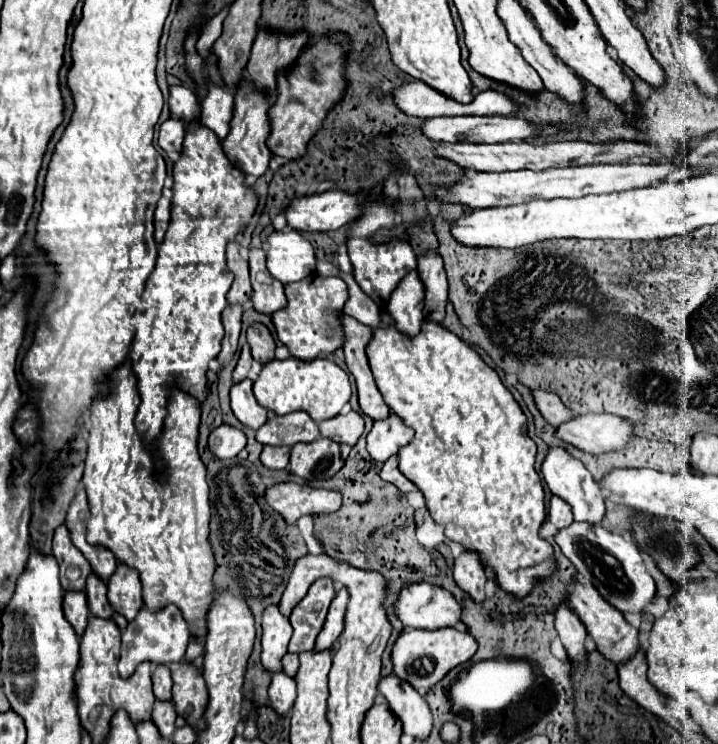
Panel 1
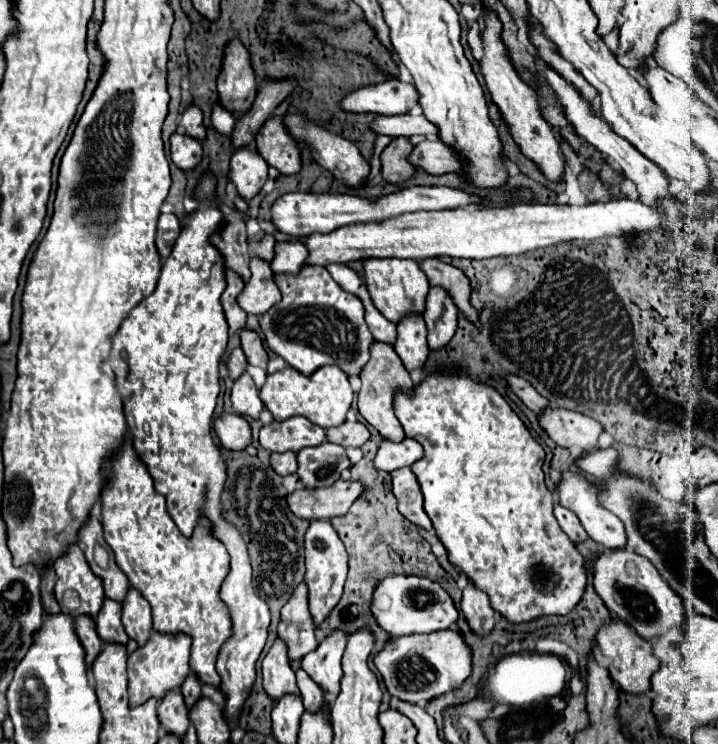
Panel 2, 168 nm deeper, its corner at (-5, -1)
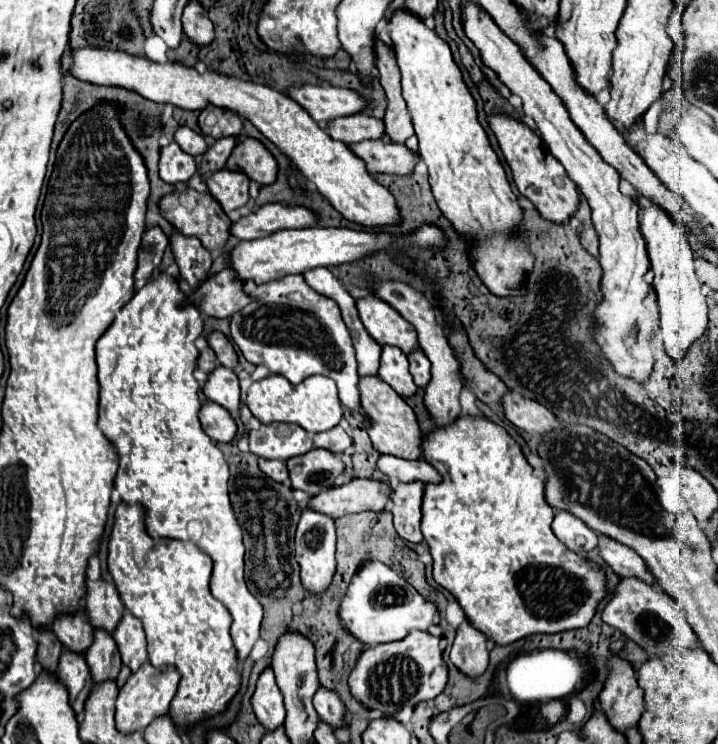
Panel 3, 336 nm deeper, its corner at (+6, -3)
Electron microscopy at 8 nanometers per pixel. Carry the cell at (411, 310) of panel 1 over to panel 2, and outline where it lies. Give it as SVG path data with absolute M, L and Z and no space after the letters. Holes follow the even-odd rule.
M410 312L404 316L404 320L398 322L398 338L394 342L394 350L408 370L424 366L430 352L426 334L426 324L420 312Z

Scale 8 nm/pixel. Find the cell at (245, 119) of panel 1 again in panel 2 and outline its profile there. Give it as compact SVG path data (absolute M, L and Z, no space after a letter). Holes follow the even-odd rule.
M238 148L230 160L230 178L238 194L250 200L268 180L268 164L254 148Z

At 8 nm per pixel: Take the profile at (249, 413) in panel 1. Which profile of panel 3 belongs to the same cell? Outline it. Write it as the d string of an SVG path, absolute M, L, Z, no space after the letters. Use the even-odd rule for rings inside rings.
M217 366L217 370L213 370L207 376L207 382L203 386L203 394L229 412L239 410L241 392L239 392L237 374L225 366Z

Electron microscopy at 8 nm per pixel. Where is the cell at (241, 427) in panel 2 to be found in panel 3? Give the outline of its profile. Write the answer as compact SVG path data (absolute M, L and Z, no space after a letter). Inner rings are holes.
M205 402L199 410L199 420L205 434L215 442L231 442L237 432L237 424L231 414L215 402Z

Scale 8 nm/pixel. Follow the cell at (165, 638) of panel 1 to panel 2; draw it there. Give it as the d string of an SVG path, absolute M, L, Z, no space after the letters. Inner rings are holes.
M152 630L152 636L148 638L148 644L138 646L130 656L128 656L128 694L130 694L130 704L138 706L146 702L148 698L164 698L168 690L176 690L182 686L184 678L190 674L190 636L184 632L176 634L164 634Z

